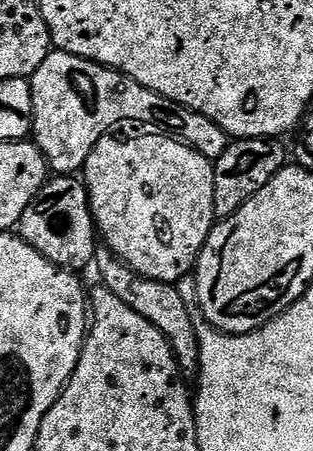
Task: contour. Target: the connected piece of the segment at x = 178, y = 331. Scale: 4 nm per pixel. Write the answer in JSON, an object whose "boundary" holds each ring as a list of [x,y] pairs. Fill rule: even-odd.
{"boundary":[[[107,248],[98,249],[95,259],[96,270],[98,276],[101,277],[98,278],[100,285],[106,286],[112,294],[119,296],[119,300],[123,300],[123,304],[127,304],[127,308],[135,308],[139,316],[151,320],[151,324],[155,324],[155,328],[163,332],[163,336],[173,349],[178,371],[182,375],[196,375],[199,364],[199,340],[195,332],[195,324],[191,324],[187,304],[183,304],[183,296],[179,296],[176,285],[171,282],[151,280],[147,276],[139,276],[139,272],[123,264],[123,260],[116,258]]]}

